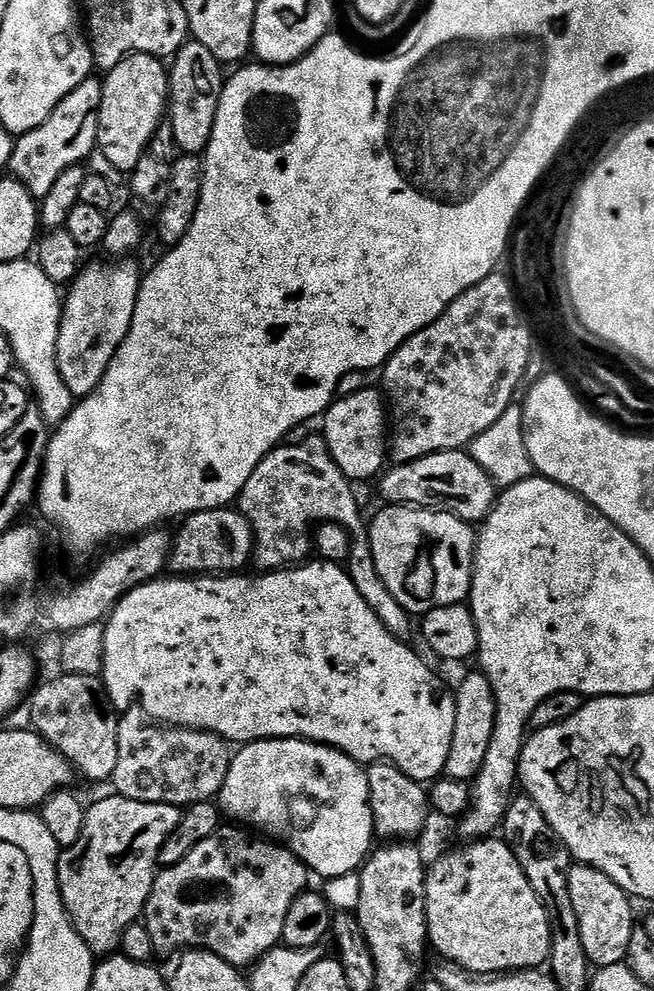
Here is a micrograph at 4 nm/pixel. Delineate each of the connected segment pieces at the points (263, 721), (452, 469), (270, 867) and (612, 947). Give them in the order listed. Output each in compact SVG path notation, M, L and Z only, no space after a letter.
M319 558L309 559L291 568L282 568L278 572L244 575L248 574L176 574L171 577L173 580L157 578L130 590L116 603L103 625L105 650L102 679L113 709L132 710L138 706L149 721L173 728L213 732L215 736L221 736L236 746L252 744L255 740L311 740L313 744L327 744L329 748L337 748L361 766L387 762L398 766L398 770L415 780L435 781L444 771L446 758L450 754L450 742L454 738L456 698L453 689L437 675L433 665L431 668L411 648L411 643L399 640L390 634L390 630L386 630L386 626L382 626L378 614L374 614L366 598L358 594L351 575L341 565L329 564L327 560Z
M464 450L435 452L414 462L389 467L378 483L385 505L431 508L434 512L449 512L469 522L483 522L492 513L498 495L497 483Z
M221 826L214 835L206 838L206 842L198 842L182 862L157 871L150 898L144 903L142 923L146 930L150 930L157 953L203 950L218 954L218 958L230 962L235 968L248 970L283 941L282 926L286 926L286 914L297 896L309 887L308 876L310 870L283 843L273 842L240 826Z
M579 862L568 869L568 889L570 902L574 902L574 914L578 914L578 931L582 934L582 946L586 946L589 965L602 969L625 963L630 950L630 934L638 927L638 916L636 920L628 893L614 882L614 878L602 874L602 870Z

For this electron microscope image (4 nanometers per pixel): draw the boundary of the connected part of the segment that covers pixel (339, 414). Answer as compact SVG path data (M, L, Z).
M365 386L358 394L333 399L328 406L328 411L322 417L322 423L324 423L322 435L328 443L330 454L336 465L342 470L342 474L353 482L368 480L371 476L379 477L386 468L386 457L390 452L390 416L386 411L385 397L377 389L376 392L372 386Z

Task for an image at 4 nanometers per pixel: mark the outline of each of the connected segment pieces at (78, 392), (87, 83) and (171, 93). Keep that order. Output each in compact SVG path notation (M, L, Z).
M116 258L108 262L112 264L85 263L63 297L56 353L62 382L73 398L89 396L96 390L130 330L142 279L142 268L140 272L134 261Z
M99 79L83 80L34 130L23 133L12 145L12 157L8 160L7 171L26 186L32 196L42 198L50 194L54 182L58 182L62 170L83 165L92 151L98 148L98 118L102 106L102 83Z
M189 42L183 44L177 50L170 64L170 75L168 77L168 110L166 113L166 122L174 130L174 142L181 153L189 156L200 156L208 149L208 143L214 134L214 122L218 118L218 102L222 98L222 90L225 83L225 69L222 67L220 60L214 58L214 54L210 54L210 50L206 50L206 46Z

